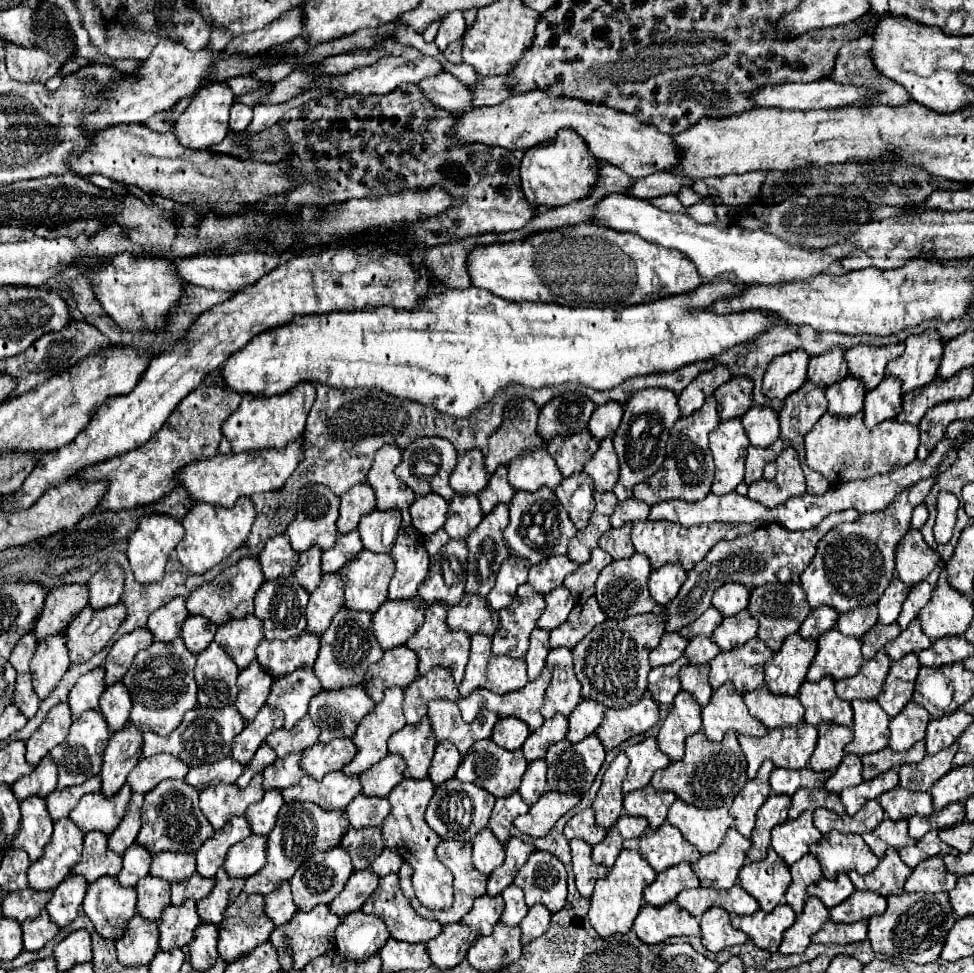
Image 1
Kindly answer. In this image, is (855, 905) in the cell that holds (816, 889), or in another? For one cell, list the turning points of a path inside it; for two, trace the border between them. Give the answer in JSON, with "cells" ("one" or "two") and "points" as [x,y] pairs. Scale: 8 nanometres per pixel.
{"cells":"two","points":[[830,911],[832,908],[838,906],[838,904],[844,902],[844,900],[847,900],[855,892],[855,890]]}

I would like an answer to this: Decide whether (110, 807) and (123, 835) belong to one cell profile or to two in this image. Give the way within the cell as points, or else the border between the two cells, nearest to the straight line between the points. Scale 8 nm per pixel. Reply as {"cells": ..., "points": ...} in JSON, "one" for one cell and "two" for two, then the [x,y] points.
{"cells":"two","points":[[108,835],[112,834],[120,825],[133,793]]}

